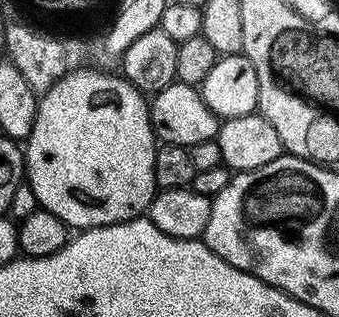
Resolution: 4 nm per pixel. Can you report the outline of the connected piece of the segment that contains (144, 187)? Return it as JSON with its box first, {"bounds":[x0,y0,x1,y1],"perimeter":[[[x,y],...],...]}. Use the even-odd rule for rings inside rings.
{"bounds":[26,68,158,231],"perimeter":[[[73,68],[71,72],[58,79],[49,90],[42,94],[36,106],[34,129],[30,131],[26,142],[26,181],[34,191],[37,206],[58,215],[58,219],[65,221],[69,230],[72,231],[83,231],[103,225],[132,221],[135,217],[147,214],[148,205],[158,191],[154,179],[154,155],[158,138],[152,129],[152,116],[149,113],[149,102],[146,100],[145,94],[141,93],[139,89],[135,89],[122,75],[116,74],[115,77],[112,73],[99,73],[96,69],[82,68]]]}

